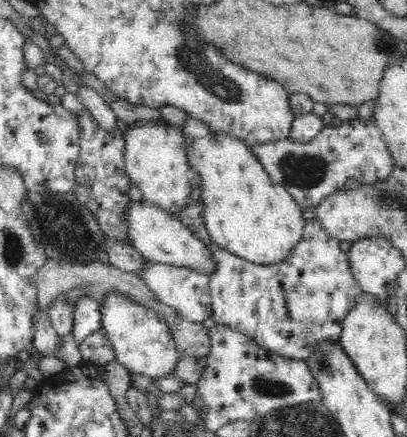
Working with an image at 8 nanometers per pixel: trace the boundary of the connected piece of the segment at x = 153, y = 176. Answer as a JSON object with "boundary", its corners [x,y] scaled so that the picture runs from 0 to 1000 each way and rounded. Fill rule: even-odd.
{"boundary":[[[337,277],[307,293],[310,394],[346,435],[356,460],[391,471],[410,487],[445,487],[459,469],[469,471],[477,389],[462,366],[459,318],[437,291],[410,291],[376,277]]]}

